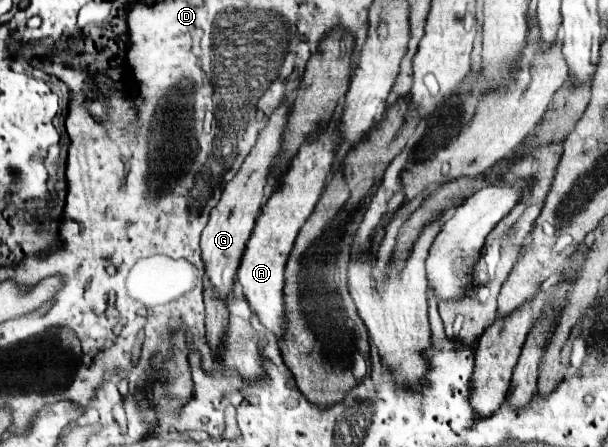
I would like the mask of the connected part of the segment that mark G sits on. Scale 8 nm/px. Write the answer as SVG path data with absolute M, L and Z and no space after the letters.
M284 98L280 106L270 114L266 126L260 130L258 140L250 154L246 156L244 164L240 166L238 174L226 184L220 202L210 210L210 220L206 228L202 230L202 260L208 272L208 280L214 286L214 292L220 296L220 300L228 302L228 296L232 294L232 284L234 276L240 266L242 252L246 248L246 242L250 238L250 232L254 228L254 222L260 214L260 208L264 204L264 194L266 194L266 184L270 178L270 170L274 164L274 158L278 158L282 150L282 138L286 132L288 124L288 114L290 114L290 104Z

